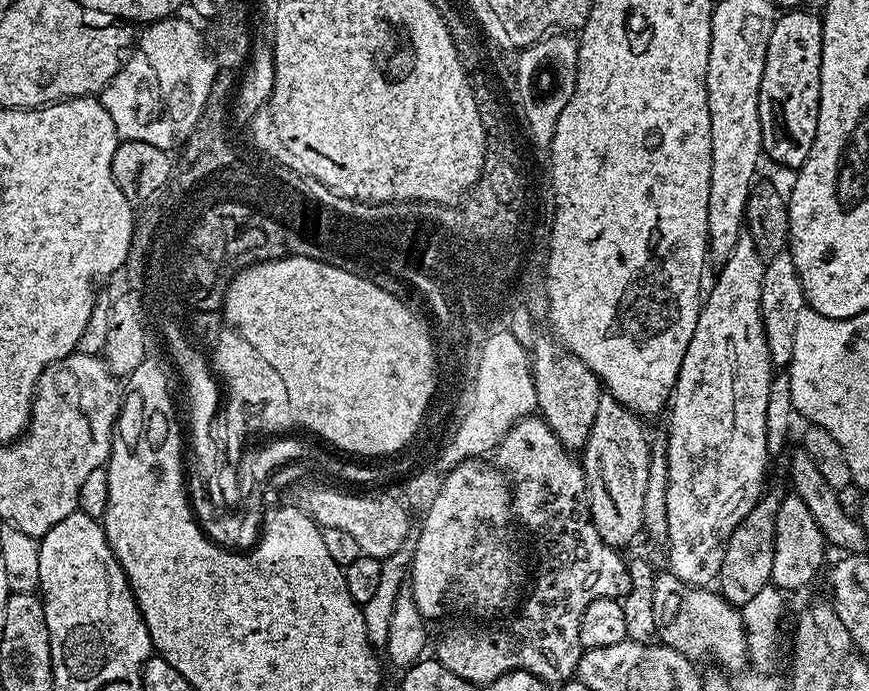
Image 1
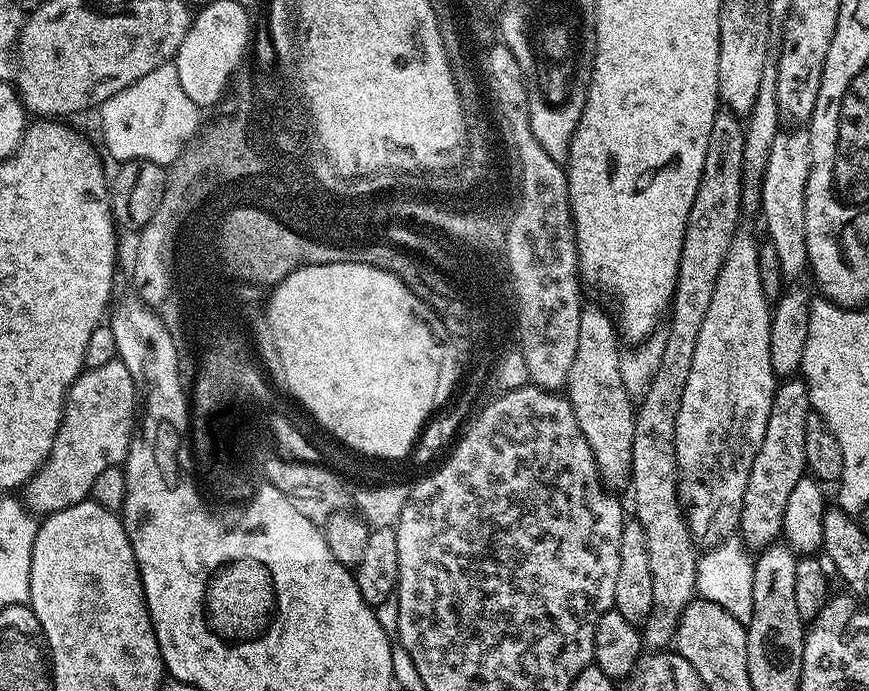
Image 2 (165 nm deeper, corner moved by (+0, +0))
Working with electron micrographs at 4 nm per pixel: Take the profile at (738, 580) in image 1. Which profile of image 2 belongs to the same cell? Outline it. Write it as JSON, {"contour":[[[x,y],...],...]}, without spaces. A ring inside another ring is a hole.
{"contour":[[[788,378],[777,387],[770,418],[766,418],[766,438],[758,458],[750,466],[744,505],[740,515],[739,539],[749,550],[763,550],[781,539],[786,518],[786,502],[794,486],[806,474],[806,422],[810,415],[808,386],[800,378]]]}

